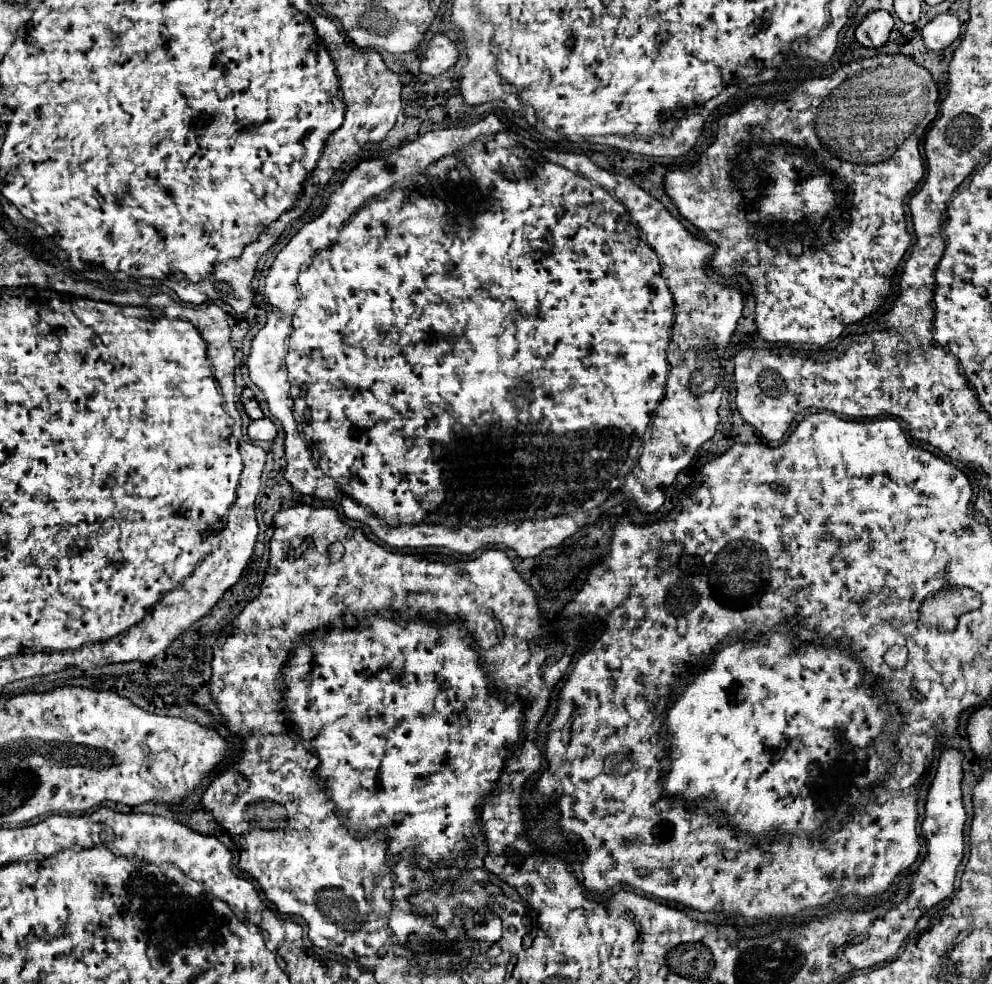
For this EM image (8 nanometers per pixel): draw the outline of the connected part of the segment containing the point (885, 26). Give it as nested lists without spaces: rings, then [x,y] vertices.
[[[873,10],[855,28],[855,38],[867,48],[879,48],[887,42],[891,30],[893,30],[891,14],[887,10]]]

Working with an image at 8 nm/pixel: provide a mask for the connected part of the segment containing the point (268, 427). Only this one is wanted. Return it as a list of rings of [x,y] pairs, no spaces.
[[[269,418],[253,420],[253,422],[249,424],[247,432],[249,432],[249,438],[251,438],[251,440],[265,440],[265,442],[271,442],[271,440],[277,436],[275,424],[273,424]]]

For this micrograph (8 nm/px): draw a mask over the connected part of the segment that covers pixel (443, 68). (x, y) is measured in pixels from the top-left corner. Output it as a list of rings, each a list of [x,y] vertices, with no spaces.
[[[437,34],[421,56],[421,72],[431,76],[447,72],[451,66],[457,64],[459,50],[461,46],[455,40],[449,40],[445,34]]]

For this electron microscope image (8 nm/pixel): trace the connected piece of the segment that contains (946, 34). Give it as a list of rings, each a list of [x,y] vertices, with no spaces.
[[[939,14],[927,26],[921,28],[921,34],[929,50],[945,50],[949,44],[953,44],[959,38],[959,30],[961,22],[957,16]]]

